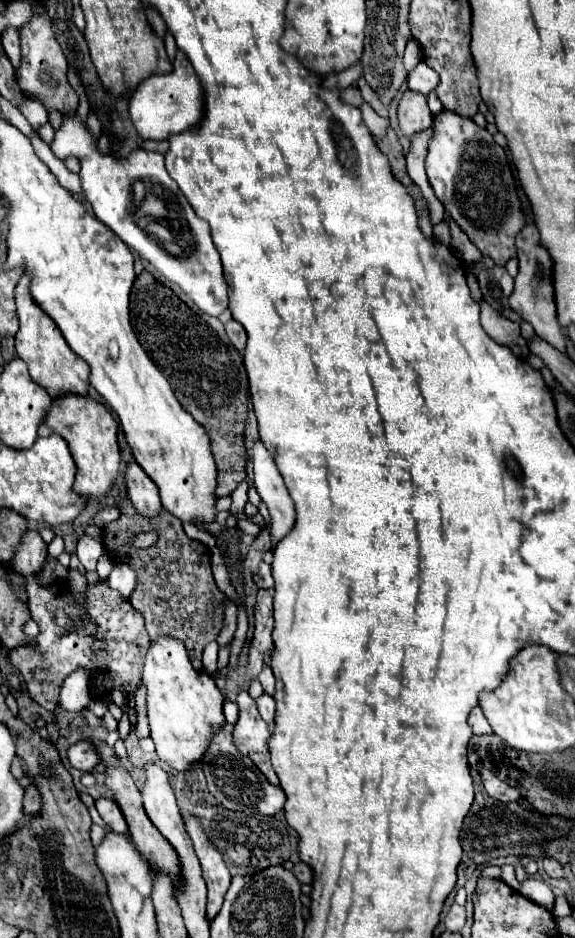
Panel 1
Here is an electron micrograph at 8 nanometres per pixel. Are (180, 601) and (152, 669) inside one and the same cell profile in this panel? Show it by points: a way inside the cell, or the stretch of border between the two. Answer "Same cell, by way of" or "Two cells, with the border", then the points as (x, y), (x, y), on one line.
Two cells, with the border (151, 641), (158, 641), (162, 637), (179, 639), (187, 649), (187, 654), (191, 659), (193, 668), (196, 671), (202, 671)

